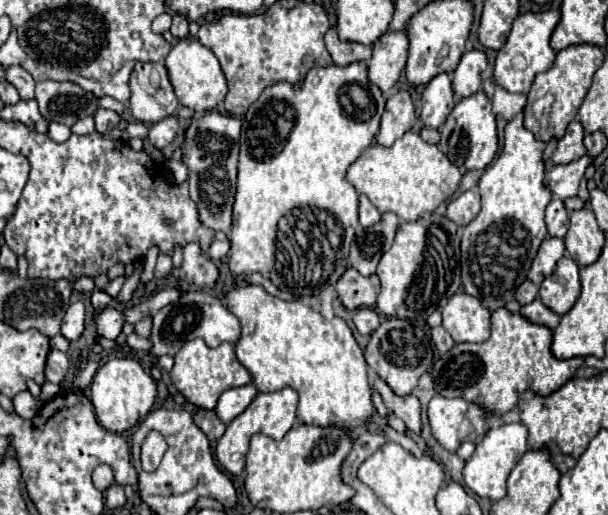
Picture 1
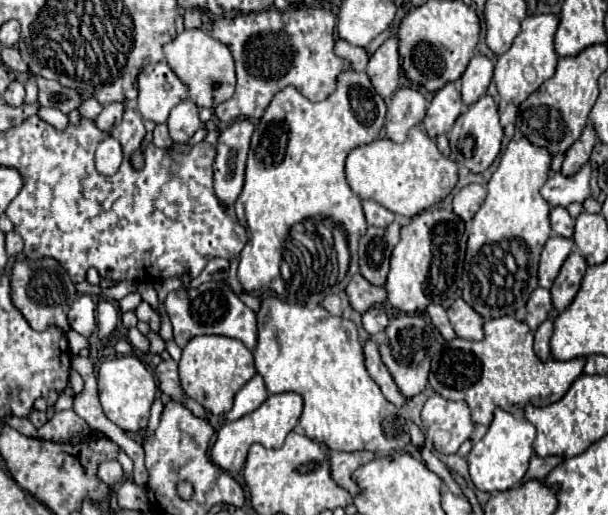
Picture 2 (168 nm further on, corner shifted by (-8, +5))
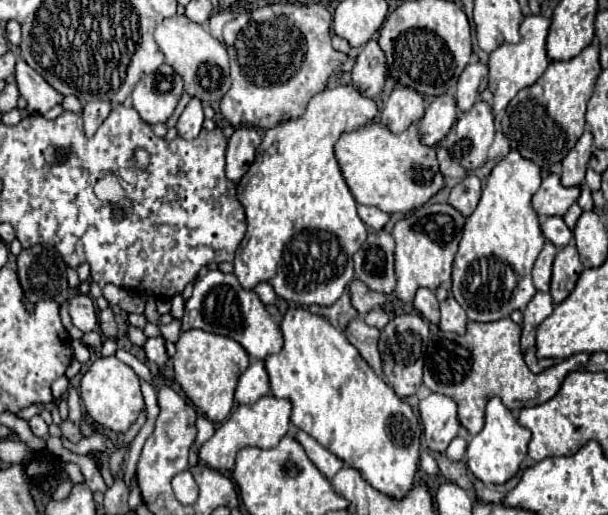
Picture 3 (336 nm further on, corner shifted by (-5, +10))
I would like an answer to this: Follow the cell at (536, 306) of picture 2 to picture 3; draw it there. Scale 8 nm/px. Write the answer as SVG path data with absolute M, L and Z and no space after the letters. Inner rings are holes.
M537 292L533 296L533 300L527 304L523 316L523 332L521 332L521 350L523 354L533 346L535 342L535 330L537 326L553 312L553 300L549 294L545 292Z

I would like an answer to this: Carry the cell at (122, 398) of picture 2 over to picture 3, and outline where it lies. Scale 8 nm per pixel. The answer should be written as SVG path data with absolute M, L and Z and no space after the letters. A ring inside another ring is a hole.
M115 356L109 358L97 358L89 370L81 378L81 402L87 410L87 416L103 428L109 428L113 432L127 432L129 426L137 420L139 412L145 408L141 388L139 388L139 376L123 362L119 362Z

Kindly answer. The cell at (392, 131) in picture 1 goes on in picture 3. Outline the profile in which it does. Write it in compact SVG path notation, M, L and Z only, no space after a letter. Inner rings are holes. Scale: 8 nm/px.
M395 86L389 100L383 106L381 122L391 132L403 132L413 122L421 120L425 110L425 100L417 90L411 90L407 86Z

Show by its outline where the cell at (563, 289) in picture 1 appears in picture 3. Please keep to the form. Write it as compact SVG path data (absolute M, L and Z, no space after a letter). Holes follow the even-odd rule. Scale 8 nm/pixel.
M573 244L561 248L553 262L553 280L551 280L553 304L563 302L571 294L581 272L583 272L583 264L577 254L577 248Z

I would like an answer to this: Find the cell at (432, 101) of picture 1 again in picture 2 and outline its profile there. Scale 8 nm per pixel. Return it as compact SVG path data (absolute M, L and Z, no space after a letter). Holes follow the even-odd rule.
M446 83L446 87L438 89L434 93L434 99L428 107L428 113L424 117L424 129L434 139L442 133L448 133L454 125L454 119L460 115L462 109L462 97L456 91L454 83Z

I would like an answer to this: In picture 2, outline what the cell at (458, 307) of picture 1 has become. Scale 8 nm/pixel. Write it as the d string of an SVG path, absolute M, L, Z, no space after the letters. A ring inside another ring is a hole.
M458 297L452 307L448 309L448 319L456 331L458 337L470 339L470 341L480 341L484 339L484 319L474 311L462 297Z

